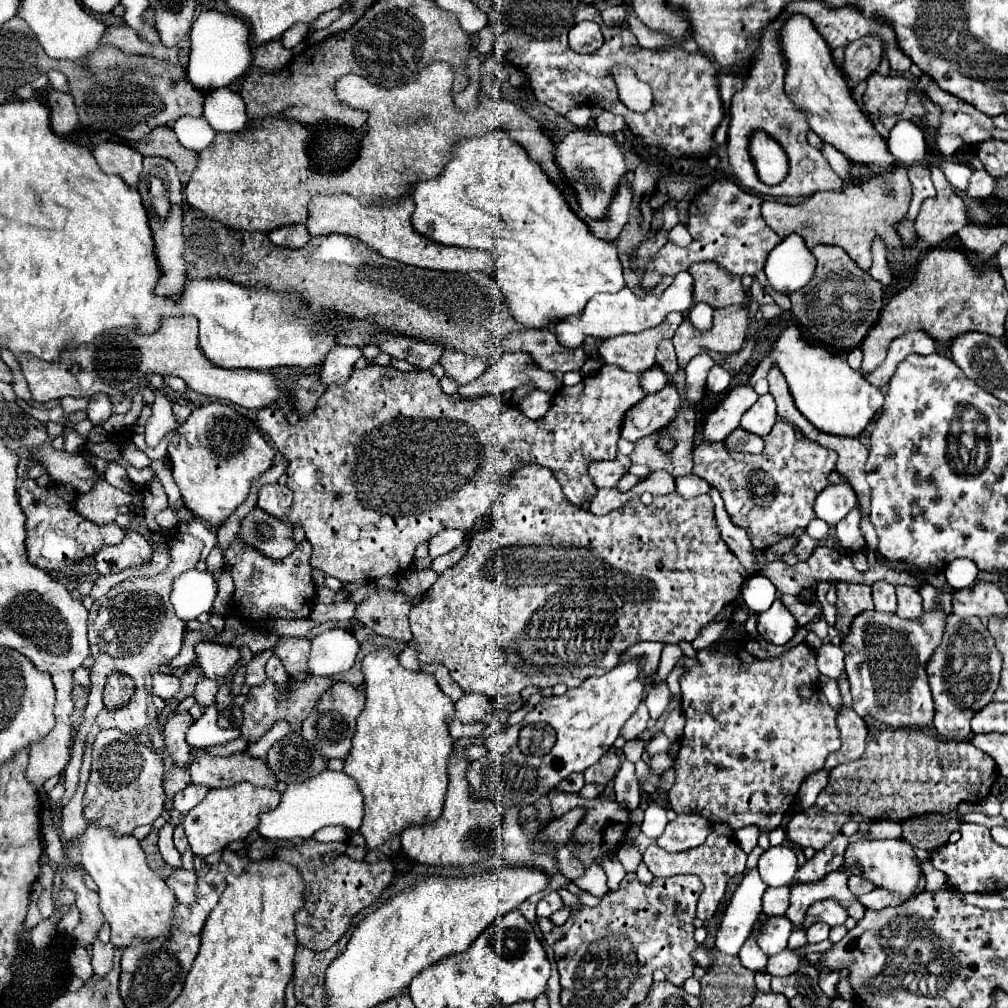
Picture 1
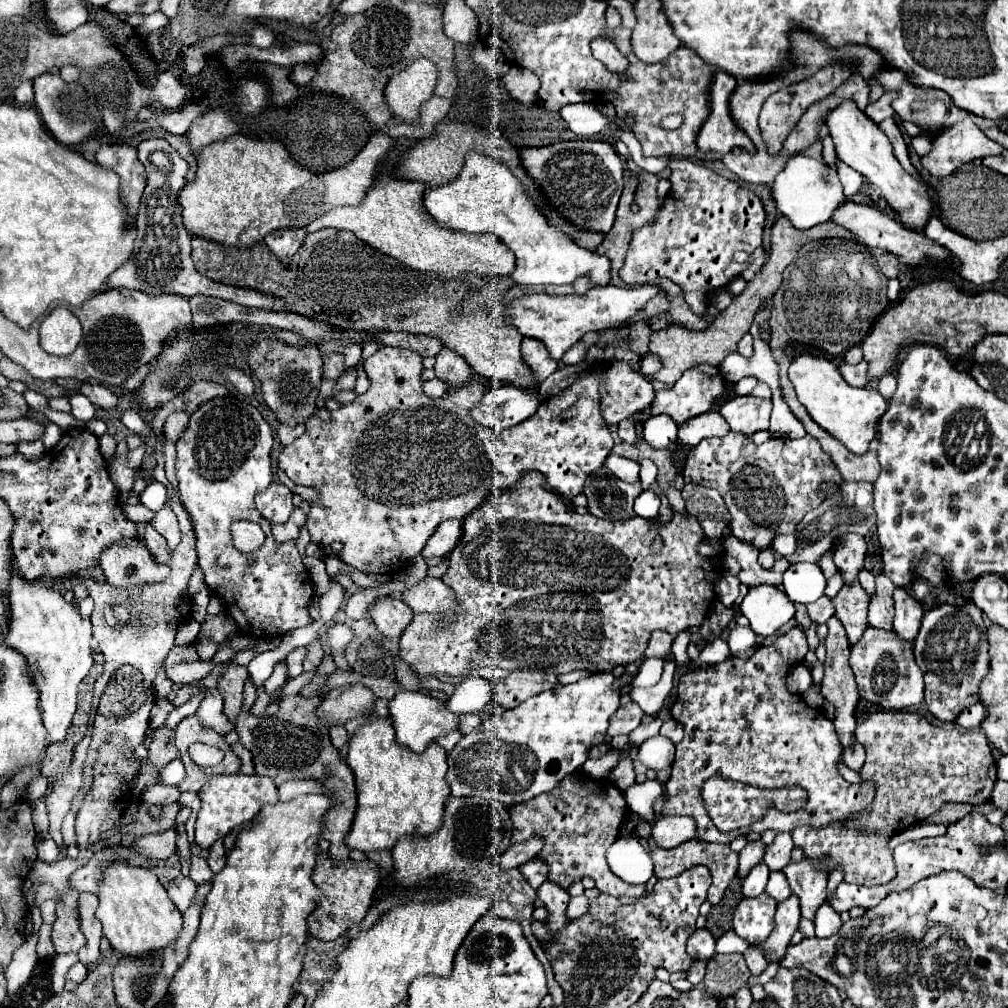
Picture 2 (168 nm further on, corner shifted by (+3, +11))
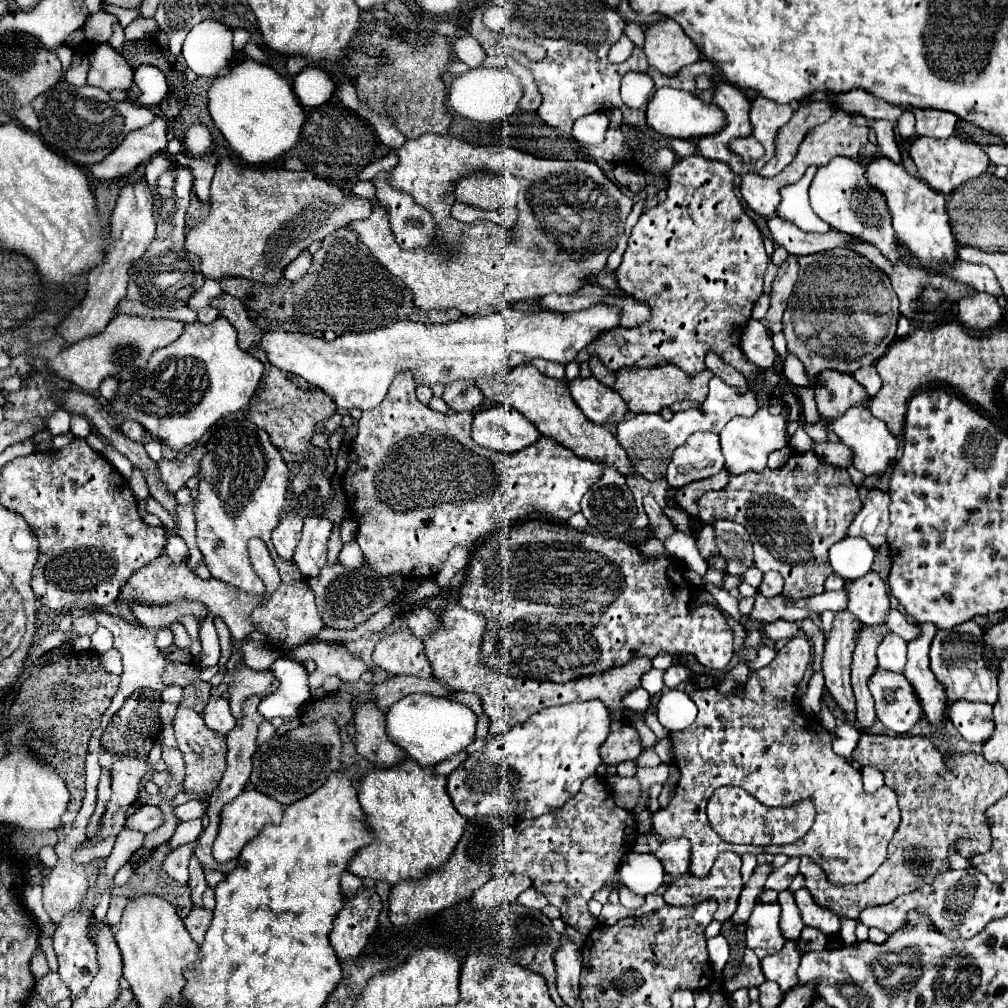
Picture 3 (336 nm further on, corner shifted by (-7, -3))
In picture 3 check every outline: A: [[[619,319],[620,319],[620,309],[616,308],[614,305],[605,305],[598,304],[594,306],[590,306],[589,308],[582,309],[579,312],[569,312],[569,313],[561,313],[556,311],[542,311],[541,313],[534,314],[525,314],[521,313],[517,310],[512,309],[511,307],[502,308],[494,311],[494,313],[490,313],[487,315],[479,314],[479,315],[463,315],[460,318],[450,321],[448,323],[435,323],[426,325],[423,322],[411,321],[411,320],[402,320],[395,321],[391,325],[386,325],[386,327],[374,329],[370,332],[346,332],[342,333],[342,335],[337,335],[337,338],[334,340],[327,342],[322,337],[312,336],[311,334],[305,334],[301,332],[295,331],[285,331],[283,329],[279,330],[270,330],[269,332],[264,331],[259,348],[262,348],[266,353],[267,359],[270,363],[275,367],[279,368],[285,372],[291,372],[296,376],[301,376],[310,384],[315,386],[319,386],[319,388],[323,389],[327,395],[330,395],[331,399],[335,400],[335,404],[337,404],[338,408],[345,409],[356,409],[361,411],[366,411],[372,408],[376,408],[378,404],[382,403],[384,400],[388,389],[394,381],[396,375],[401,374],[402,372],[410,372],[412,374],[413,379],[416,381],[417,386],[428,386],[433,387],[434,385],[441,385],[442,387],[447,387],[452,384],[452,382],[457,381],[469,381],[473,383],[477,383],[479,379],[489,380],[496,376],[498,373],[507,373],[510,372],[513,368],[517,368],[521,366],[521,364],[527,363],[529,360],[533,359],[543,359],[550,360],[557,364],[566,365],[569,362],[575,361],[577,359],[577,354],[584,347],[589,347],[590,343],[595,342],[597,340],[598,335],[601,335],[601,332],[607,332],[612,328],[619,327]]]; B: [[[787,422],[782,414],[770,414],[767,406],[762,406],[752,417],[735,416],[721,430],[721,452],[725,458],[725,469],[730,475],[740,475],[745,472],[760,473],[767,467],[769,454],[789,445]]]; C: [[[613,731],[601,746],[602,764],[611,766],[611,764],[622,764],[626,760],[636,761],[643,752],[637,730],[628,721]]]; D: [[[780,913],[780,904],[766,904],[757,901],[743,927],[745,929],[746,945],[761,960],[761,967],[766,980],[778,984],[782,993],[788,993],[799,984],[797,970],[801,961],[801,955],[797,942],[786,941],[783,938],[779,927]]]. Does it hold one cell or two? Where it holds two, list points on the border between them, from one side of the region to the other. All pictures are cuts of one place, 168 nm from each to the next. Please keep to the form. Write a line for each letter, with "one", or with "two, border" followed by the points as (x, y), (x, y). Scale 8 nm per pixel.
A: one
B: one
C: one
D: two, border (786, 941), (779, 951), (766, 955), (761, 961)

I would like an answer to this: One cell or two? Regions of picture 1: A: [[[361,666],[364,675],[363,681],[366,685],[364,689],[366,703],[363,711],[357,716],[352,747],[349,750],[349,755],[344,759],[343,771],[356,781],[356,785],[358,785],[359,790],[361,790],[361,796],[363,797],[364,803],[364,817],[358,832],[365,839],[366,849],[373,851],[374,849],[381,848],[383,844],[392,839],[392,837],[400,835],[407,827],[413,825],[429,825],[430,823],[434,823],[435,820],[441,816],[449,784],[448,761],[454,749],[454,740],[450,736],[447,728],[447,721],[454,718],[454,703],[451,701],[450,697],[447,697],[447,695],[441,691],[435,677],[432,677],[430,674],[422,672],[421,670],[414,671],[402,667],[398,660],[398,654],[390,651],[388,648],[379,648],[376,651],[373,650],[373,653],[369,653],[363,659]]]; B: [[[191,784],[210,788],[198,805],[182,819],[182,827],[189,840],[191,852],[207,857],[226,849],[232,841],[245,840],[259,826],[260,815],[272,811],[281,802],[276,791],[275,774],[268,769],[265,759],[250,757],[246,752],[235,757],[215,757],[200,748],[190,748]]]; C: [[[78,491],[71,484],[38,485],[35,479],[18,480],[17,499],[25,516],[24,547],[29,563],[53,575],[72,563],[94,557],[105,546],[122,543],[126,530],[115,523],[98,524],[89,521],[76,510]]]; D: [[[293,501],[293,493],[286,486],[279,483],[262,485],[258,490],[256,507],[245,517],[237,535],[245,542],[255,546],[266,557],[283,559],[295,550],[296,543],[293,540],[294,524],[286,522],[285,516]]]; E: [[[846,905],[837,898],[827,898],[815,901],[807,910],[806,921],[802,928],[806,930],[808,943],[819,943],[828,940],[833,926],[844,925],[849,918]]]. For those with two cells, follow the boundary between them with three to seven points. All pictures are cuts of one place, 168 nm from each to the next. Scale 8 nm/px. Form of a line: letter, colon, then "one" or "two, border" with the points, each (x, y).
A: one
B: two, border (210, 788), (229, 786), (245, 781), (257, 786), (268, 786), (274, 789)
C: one
D: two, border (256, 507), (270, 514), (283, 520)
E: two, border (830, 927), (822, 920), (817, 920), (806, 930)

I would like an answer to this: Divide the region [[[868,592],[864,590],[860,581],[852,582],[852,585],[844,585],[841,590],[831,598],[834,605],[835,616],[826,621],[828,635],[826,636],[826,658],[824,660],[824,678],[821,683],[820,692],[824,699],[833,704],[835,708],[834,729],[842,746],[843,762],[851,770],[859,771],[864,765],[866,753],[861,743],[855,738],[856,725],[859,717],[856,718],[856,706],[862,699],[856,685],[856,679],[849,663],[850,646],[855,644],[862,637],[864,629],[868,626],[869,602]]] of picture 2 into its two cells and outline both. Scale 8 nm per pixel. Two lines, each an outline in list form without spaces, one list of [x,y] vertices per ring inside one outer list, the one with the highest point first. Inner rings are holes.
[[[860,581],[852,582],[852,585],[842,586],[841,590],[831,598],[835,616],[844,625],[845,634],[851,645],[862,637],[864,629],[868,626],[870,600],[871,597],[864,590]]]
[[[832,616],[826,621],[828,626],[828,635],[826,636],[826,658],[824,660],[824,678],[821,683],[820,692],[824,699],[833,704],[835,708],[834,729],[838,734],[838,739],[842,746],[843,762],[846,763],[851,770],[859,771],[864,765],[866,753],[861,743],[855,738],[856,725],[859,717],[856,718],[856,706],[862,699],[856,685],[856,679],[849,663],[850,646],[847,635],[845,634],[844,625],[837,616]]]

